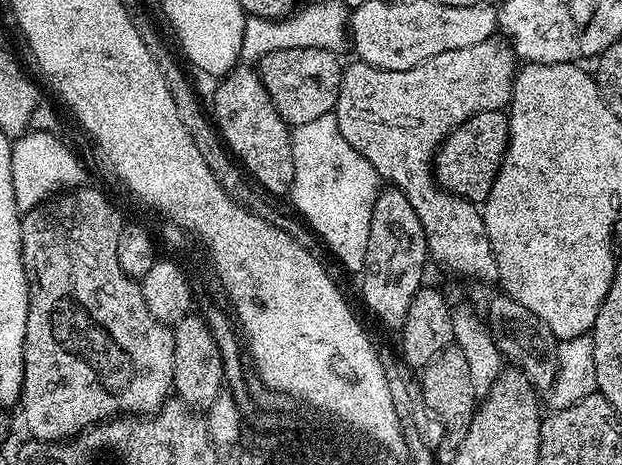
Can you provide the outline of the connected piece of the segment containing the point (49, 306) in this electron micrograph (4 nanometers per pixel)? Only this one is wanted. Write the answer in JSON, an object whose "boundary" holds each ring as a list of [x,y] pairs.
{"boundary":[[[90,185],[62,193],[40,207],[32,207],[21,215],[21,260],[29,286],[29,304],[27,305],[27,329],[25,330],[25,348],[23,349],[23,385],[19,408],[25,418],[25,427],[37,441],[55,443],[73,438],[94,423],[104,423],[114,417],[148,417],[165,406],[173,391],[173,366],[175,365],[175,341],[172,330],[166,324],[151,317],[147,301],[141,292],[138,280],[131,278],[123,269],[119,269],[119,233],[123,218],[113,208],[113,203],[101,191]]]}

